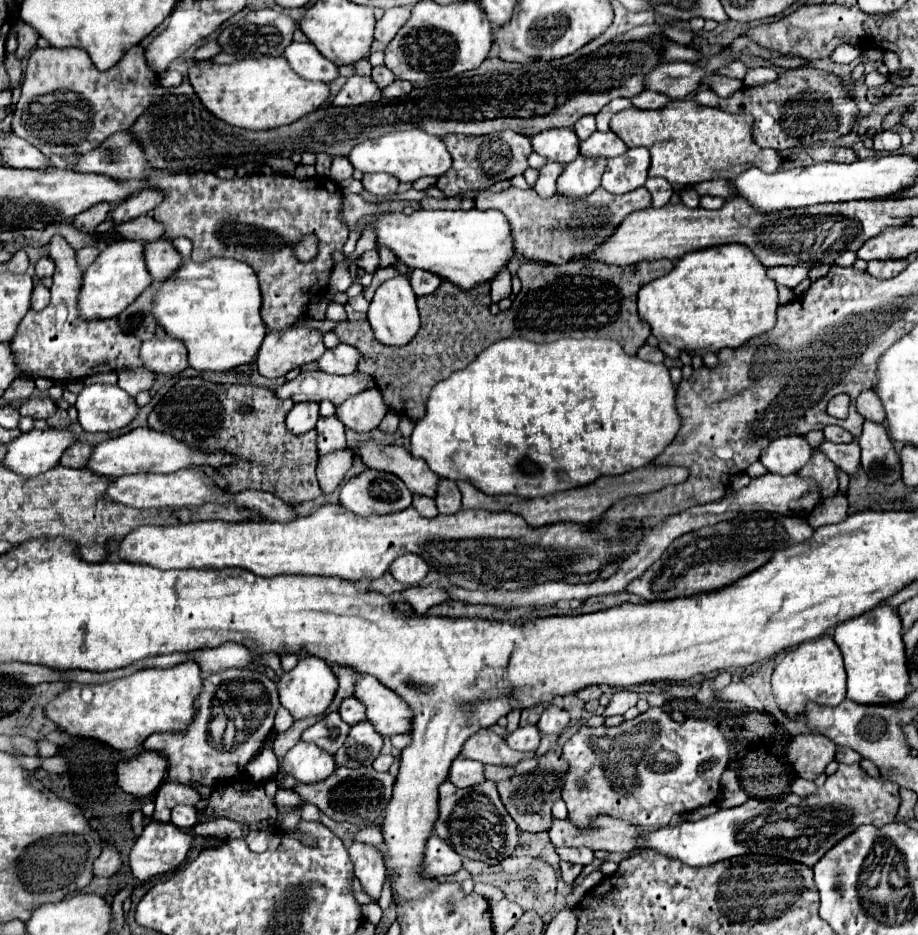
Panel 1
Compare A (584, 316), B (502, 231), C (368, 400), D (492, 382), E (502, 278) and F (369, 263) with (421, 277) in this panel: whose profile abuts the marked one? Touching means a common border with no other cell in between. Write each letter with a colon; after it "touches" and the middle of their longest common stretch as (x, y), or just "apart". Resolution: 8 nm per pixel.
A: touches (433, 292)
B: touches (428, 271)
C: apart
D: apart
E: apart
F: apart

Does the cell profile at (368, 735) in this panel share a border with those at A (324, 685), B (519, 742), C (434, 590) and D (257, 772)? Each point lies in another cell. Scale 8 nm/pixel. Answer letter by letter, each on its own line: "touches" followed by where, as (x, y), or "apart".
A: apart
B: apart
C: apart
D: apart

